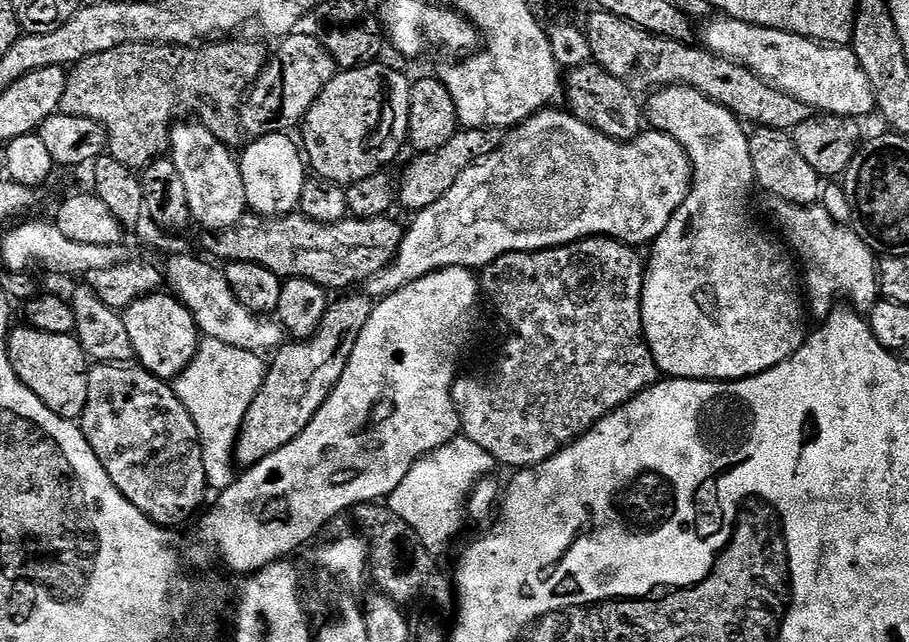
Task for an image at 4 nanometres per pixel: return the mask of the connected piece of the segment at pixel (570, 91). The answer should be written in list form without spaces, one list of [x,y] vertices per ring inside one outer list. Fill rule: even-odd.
[[[595,62],[571,69],[563,81],[562,92],[568,95],[567,107],[572,115],[614,140],[632,140],[645,127],[646,112],[641,97],[618,82],[614,74],[606,74],[606,70],[602,70]]]

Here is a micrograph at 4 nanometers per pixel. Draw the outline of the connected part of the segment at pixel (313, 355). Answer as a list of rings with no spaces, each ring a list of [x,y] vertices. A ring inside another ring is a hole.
[[[352,294],[341,295],[344,296],[341,300],[333,299],[329,303],[328,313],[322,318],[318,330],[309,340],[285,342],[271,353],[262,386],[258,390],[258,394],[254,394],[254,402],[250,402],[250,410],[246,410],[246,418],[242,422],[240,433],[236,438],[234,456],[241,469],[251,468],[252,465],[262,462],[262,458],[274,454],[274,450],[280,450],[282,446],[294,442],[294,438],[298,438],[298,434],[302,434],[302,430],[306,430],[306,426],[312,421],[314,414],[318,414],[318,410],[334,390],[338,378],[342,378],[342,374],[346,370],[346,362],[350,362],[350,354],[354,354],[358,334],[362,334],[374,307],[373,297],[367,294],[348,295]]]

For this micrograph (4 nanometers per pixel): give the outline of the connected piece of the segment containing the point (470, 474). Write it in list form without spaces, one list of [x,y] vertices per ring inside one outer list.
[[[462,434],[457,435],[456,439],[438,446],[438,450],[416,460],[414,466],[410,466],[406,478],[398,482],[398,490],[387,497],[386,504],[418,534],[426,548],[444,548],[460,532],[460,522],[464,519],[461,509],[472,495],[472,489],[479,480],[491,477],[492,468],[496,467],[496,459],[486,454],[482,446],[470,442],[470,438]]]

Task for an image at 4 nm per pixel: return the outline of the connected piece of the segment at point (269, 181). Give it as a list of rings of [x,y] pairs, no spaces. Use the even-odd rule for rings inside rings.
[[[284,132],[266,134],[265,136],[255,138],[251,141],[252,145],[245,150],[244,153],[239,153],[238,159],[240,162],[240,173],[242,174],[242,186],[246,186],[246,202],[248,203],[249,209],[255,215],[258,216],[286,216],[295,213],[300,206],[300,199],[302,198],[302,186],[306,179],[306,160],[302,155],[302,148],[299,143],[296,144],[290,138],[291,135],[285,134]]]

